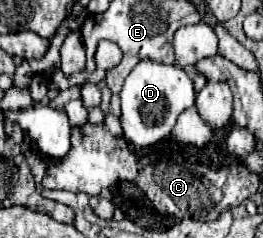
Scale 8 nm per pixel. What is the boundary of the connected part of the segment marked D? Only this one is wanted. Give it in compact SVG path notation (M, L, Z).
M139 60L131 74L125 78L121 96L121 128L123 136L135 146L151 146L169 138L177 116L195 104L195 86L191 76L175 64L161 64L153 60Z

